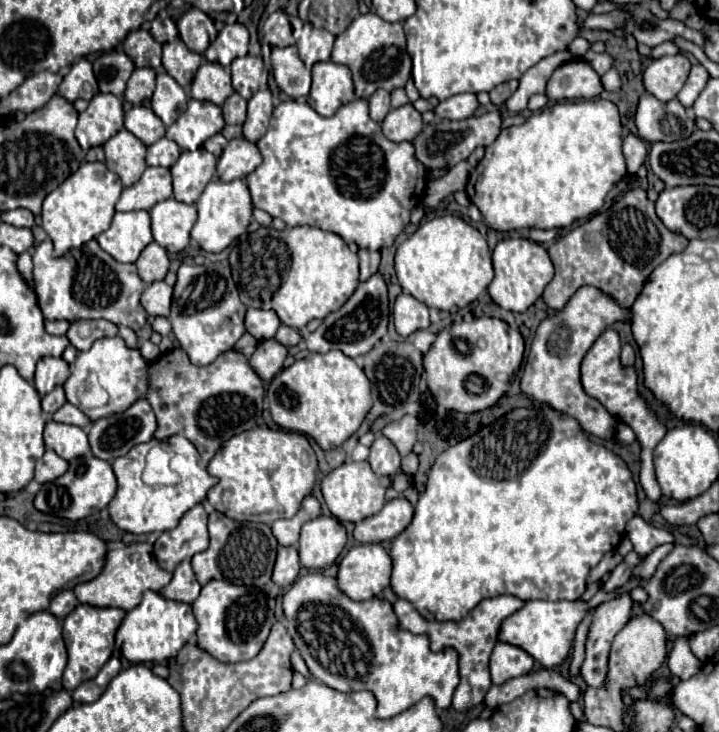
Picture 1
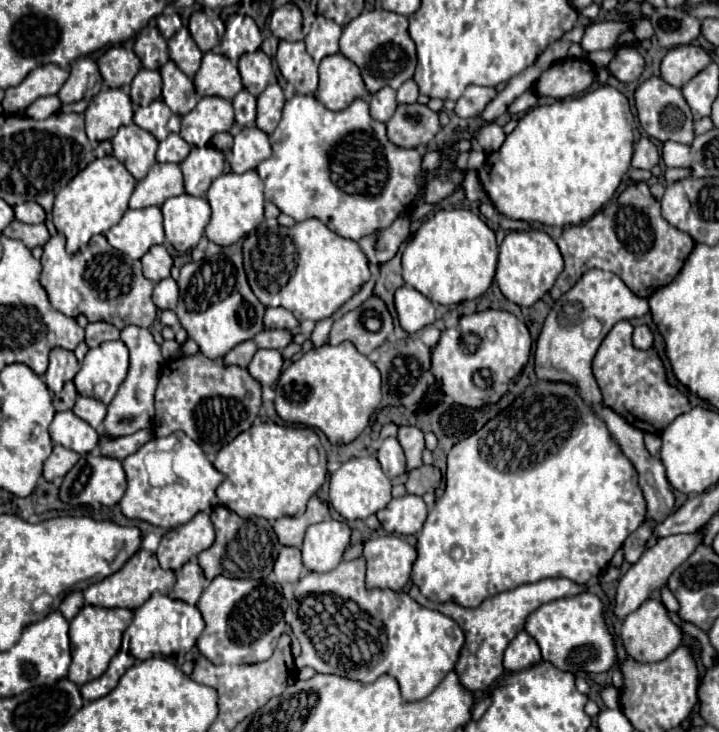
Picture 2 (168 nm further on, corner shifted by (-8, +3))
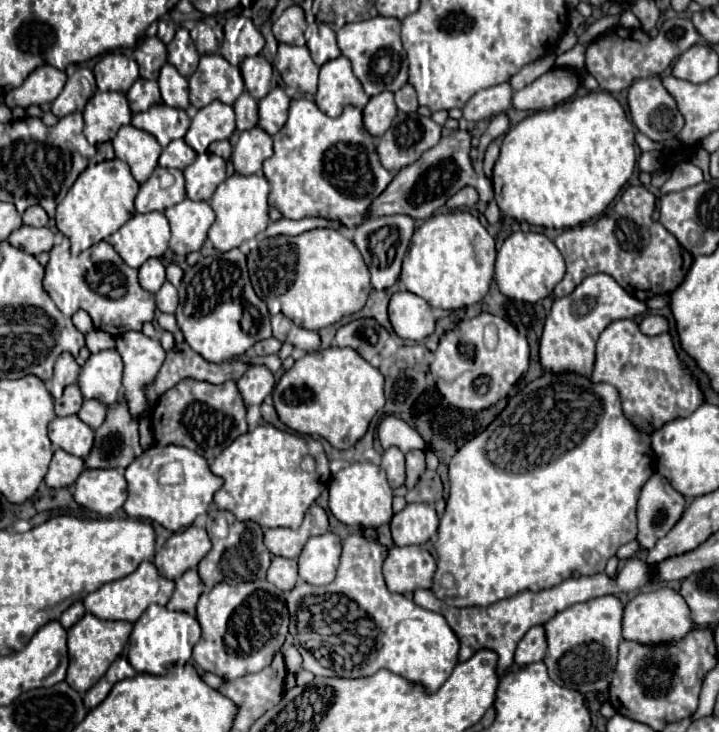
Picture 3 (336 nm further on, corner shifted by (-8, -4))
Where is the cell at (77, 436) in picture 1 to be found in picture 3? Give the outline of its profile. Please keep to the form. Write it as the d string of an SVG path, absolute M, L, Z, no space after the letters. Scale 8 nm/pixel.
M77 415L55 417L49 425L49 439L55 447L85 459L93 447L93 431Z

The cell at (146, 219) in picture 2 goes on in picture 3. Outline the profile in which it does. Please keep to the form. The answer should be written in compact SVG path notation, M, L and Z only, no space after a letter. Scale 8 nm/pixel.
M135 213L107 239L129 267L141 267L151 257L161 257L169 243L169 223L163 213Z

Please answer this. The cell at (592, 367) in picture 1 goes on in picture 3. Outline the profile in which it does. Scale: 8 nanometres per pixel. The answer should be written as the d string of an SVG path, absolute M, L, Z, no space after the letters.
M633 319L615 321L601 333L591 379L595 383L609 383L619 391L625 417L641 433L653 433L673 419L689 417L703 403L699 385L681 367L671 337L667 333L647 337Z

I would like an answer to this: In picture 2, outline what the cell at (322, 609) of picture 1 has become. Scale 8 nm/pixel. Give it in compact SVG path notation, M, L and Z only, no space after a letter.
M359 556L351 562L343 560L335 570L325 574L309 572L295 584L291 602L293 608L291 630L301 644L301 654L295 658L295 666L297 670L309 666L315 672L337 674L359 682L373 682L381 674L391 674L393 678L397 678L405 702L421 700L429 696L445 678L445 674L455 668L459 650L465 642L463 630L449 616L417 604L405 592L381 588L369 590L365 586L365 570L367 570L365 560L363 556Z

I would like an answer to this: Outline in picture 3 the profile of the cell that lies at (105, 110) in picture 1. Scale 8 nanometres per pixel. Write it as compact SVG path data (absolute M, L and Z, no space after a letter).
M97 91L89 99L83 117L85 117L83 135L91 145L101 145L111 141L117 135L119 127L131 123L131 109L123 93Z

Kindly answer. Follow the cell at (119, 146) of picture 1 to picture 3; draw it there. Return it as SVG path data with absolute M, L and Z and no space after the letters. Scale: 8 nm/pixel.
M133 125L121 127L113 139L115 157L131 167L131 173L137 183L145 183L153 169L157 167L161 145L153 135L135 129Z

